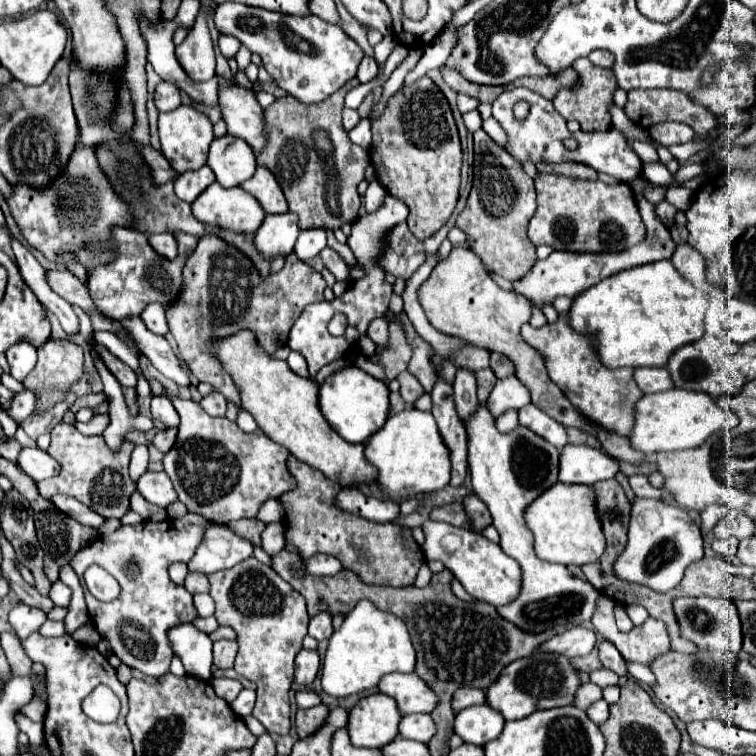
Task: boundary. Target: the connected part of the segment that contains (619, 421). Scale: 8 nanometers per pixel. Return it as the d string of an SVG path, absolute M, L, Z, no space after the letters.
M560 314L556 324L546 324L542 328L532 328L530 324L522 326L522 338L534 346L546 362L550 380L562 388L572 406L594 426L602 426L602 430L616 432L620 436L628 436L634 424L634 404L642 398L642 390L638 390L632 374L632 368L608 370L594 356L590 340L586 336L570 330L566 314Z

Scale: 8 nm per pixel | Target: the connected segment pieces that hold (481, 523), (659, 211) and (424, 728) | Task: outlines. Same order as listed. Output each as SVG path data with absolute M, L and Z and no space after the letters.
M468 494L462 504L464 504L464 508L466 508L466 514L468 514L470 520L472 520L472 530L474 530L474 532L482 532L482 530L492 522L490 512L486 510L486 504L484 504L476 494Z
M666 200L656 206L656 216L658 216L658 220L660 220L664 226L668 226L668 228L674 224L674 214L676 214L676 212L678 212L678 210L676 210L674 206L670 206Z
M408 714L402 716L400 726L398 726L398 736L408 738L408 740L418 740L418 742L428 742L436 734L436 726L430 718L430 714Z

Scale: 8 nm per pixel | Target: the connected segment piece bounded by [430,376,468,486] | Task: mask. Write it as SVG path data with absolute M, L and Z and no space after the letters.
M440 376L434 386L432 394L432 416L438 424L440 436L450 450L450 462L452 462L452 480L450 486L460 486L466 478L468 472L468 462L466 462L466 430L464 424L460 422L454 400L452 400L452 386L446 384Z

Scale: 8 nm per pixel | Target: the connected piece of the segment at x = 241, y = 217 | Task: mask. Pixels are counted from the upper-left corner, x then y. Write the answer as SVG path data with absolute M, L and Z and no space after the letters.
M218 182L210 184L194 202L192 214L198 222L218 226L236 234L252 234L262 224L266 212L258 202L238 188L222 188Z

